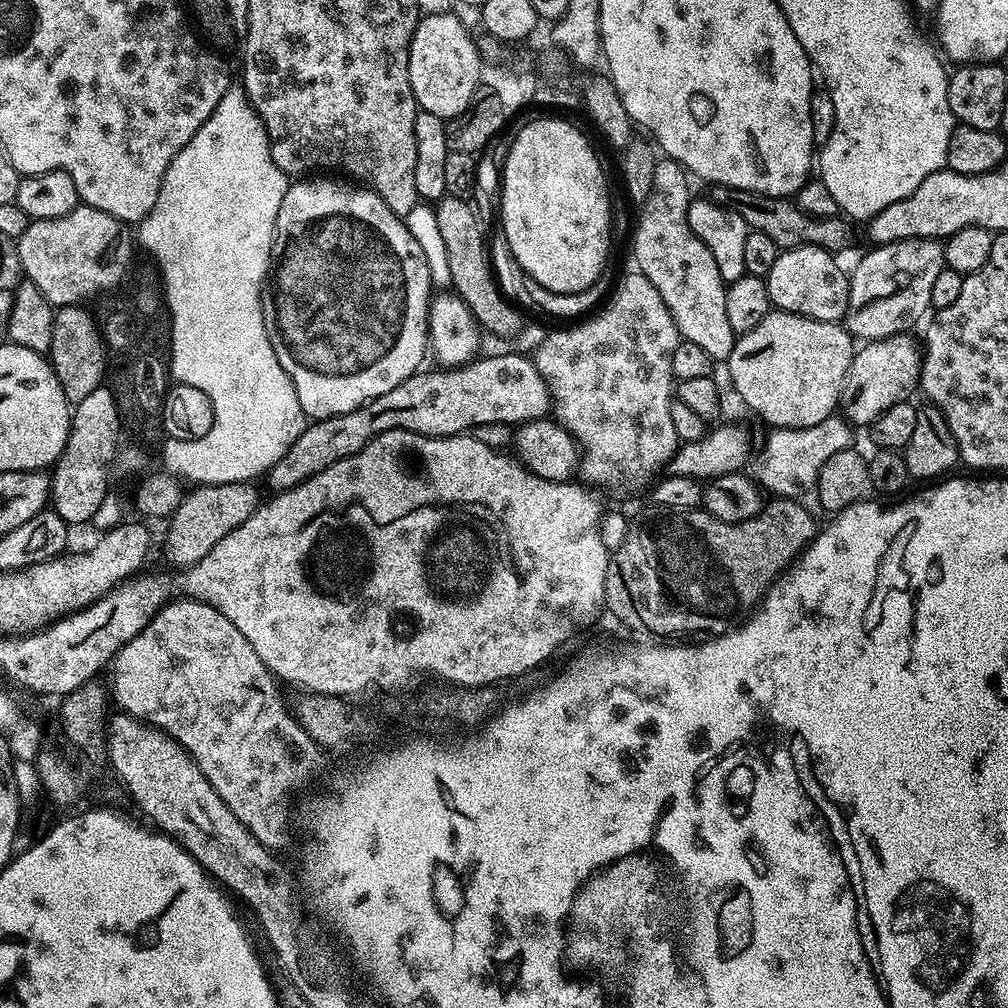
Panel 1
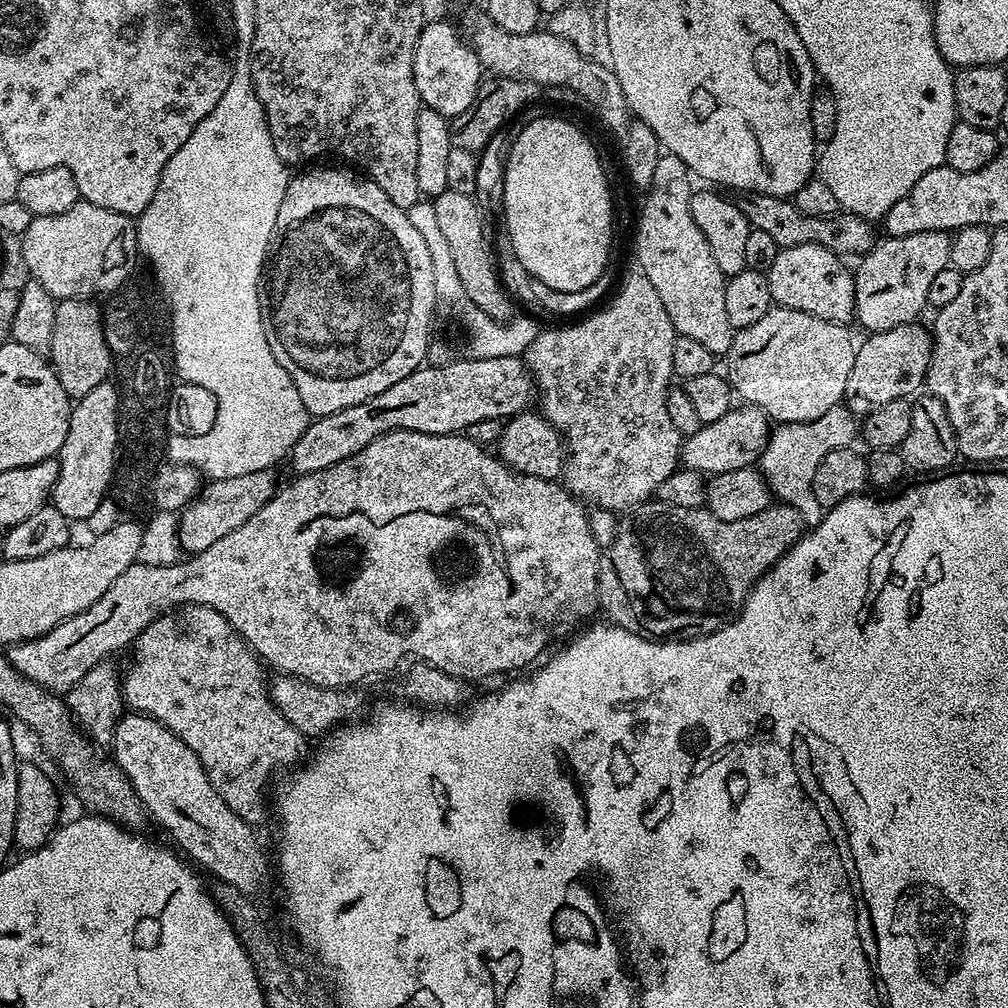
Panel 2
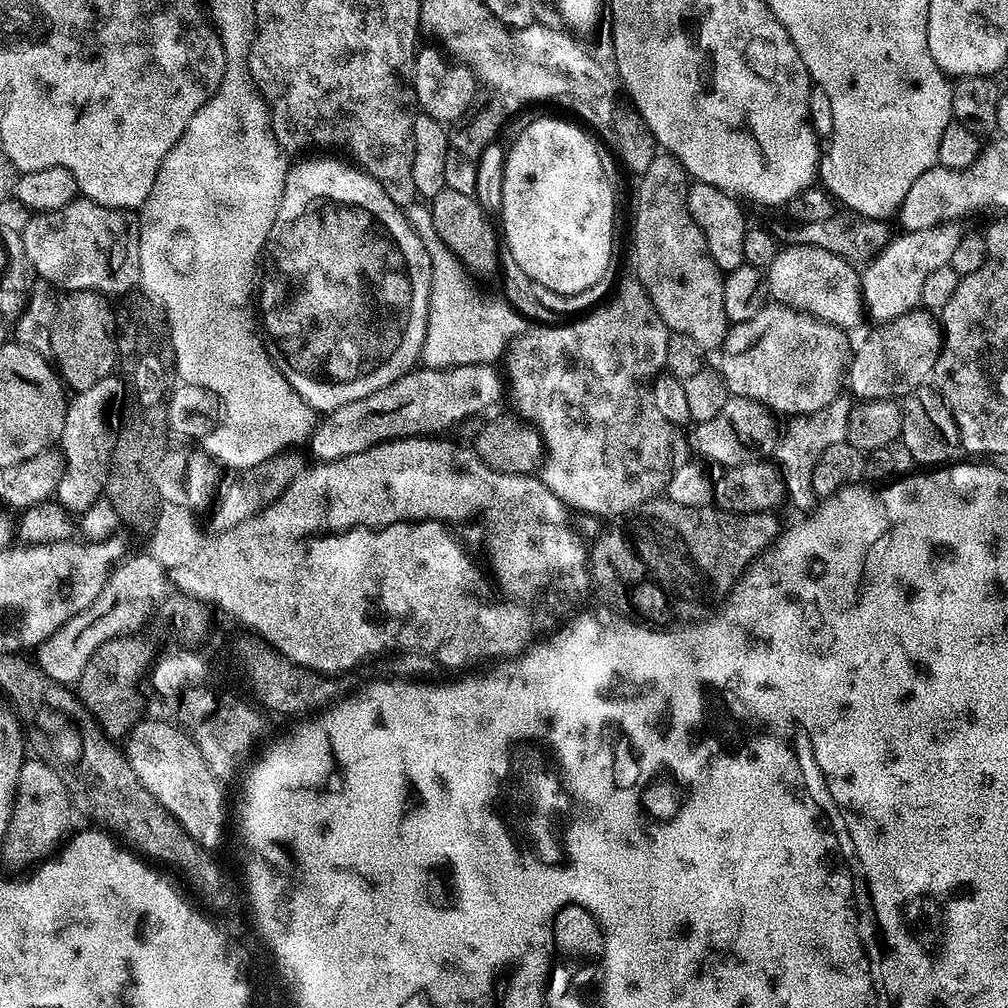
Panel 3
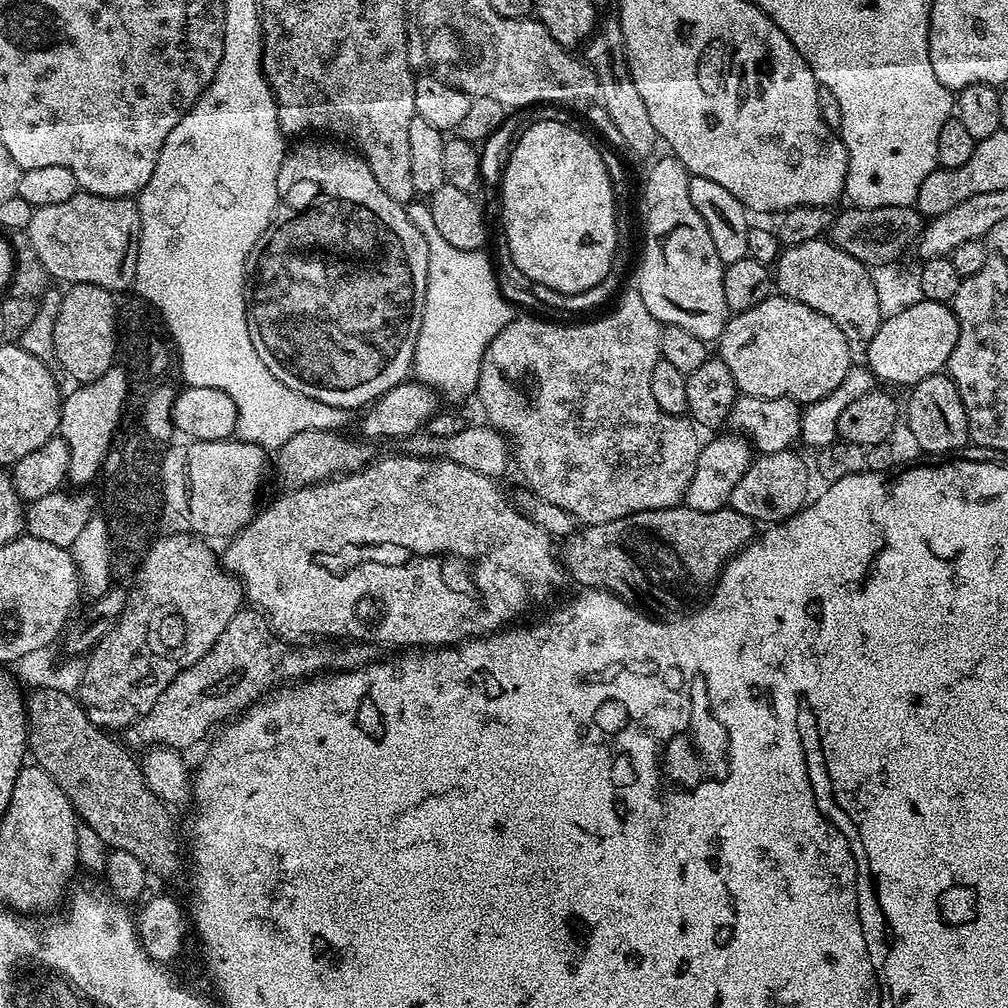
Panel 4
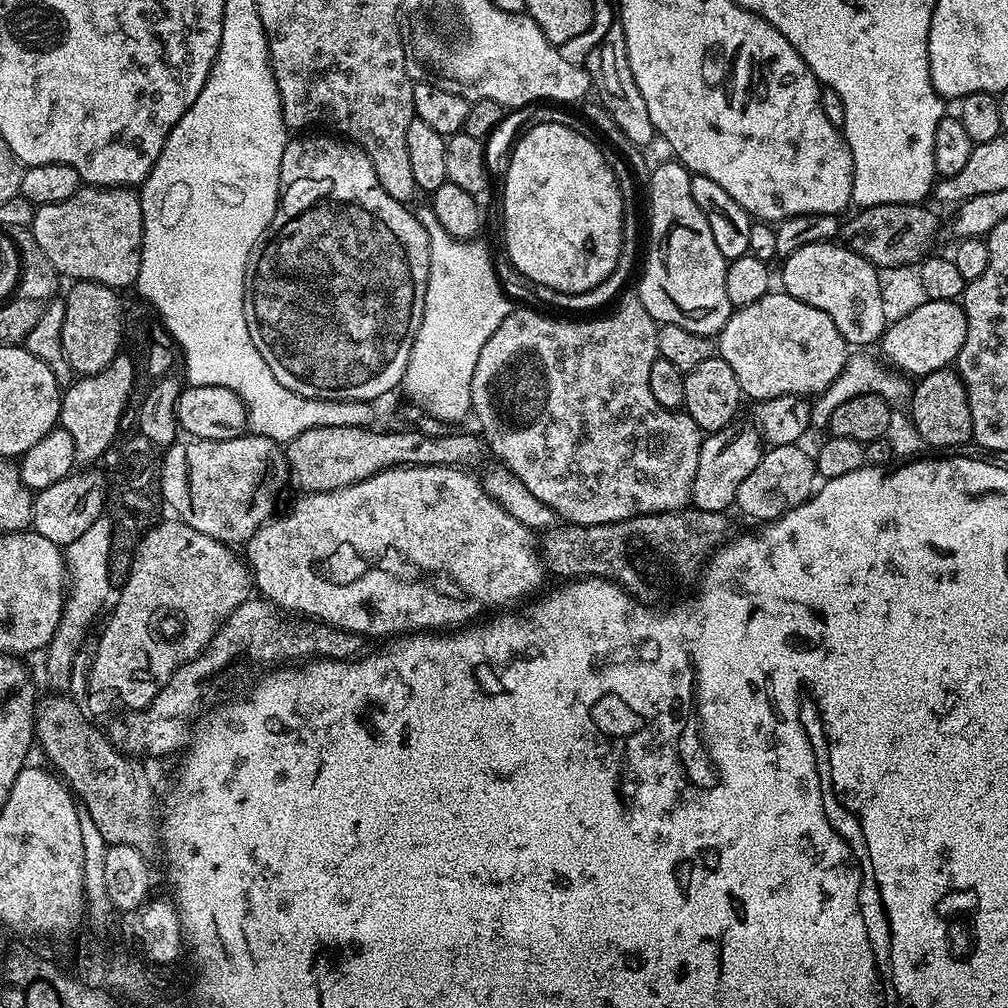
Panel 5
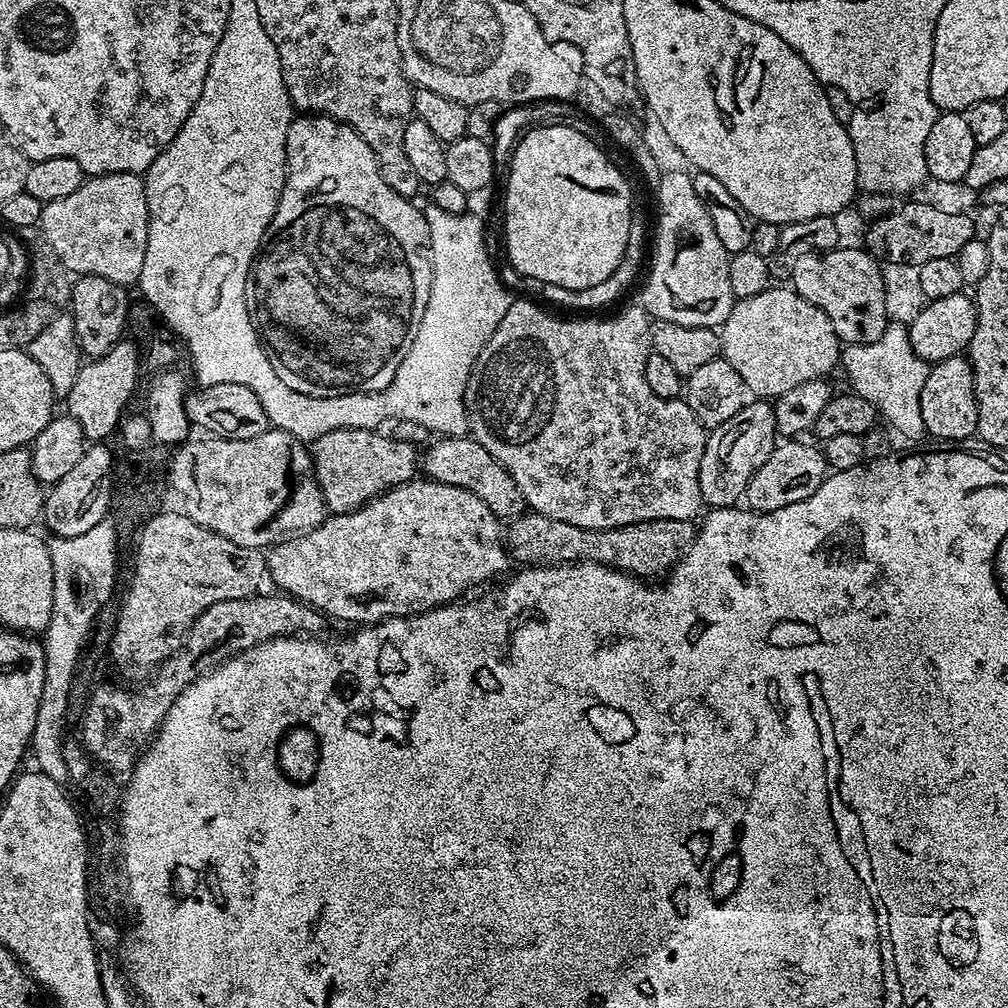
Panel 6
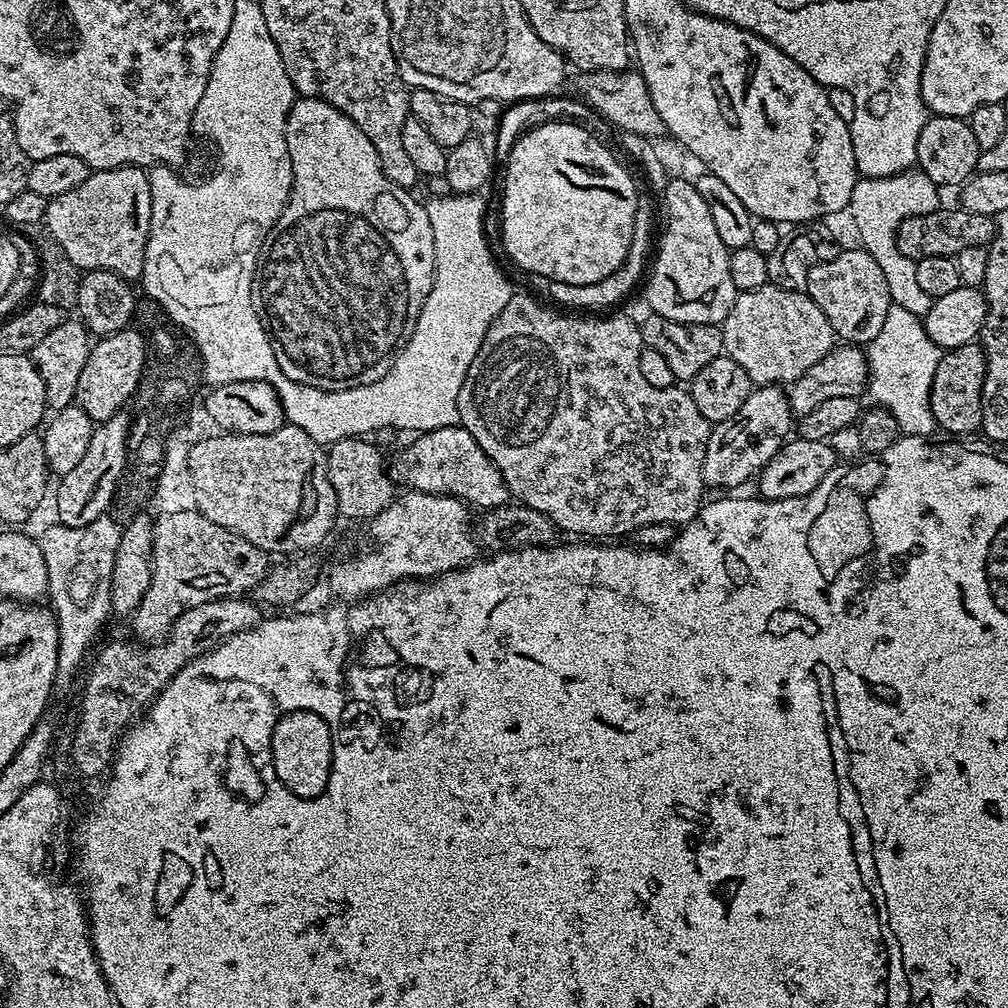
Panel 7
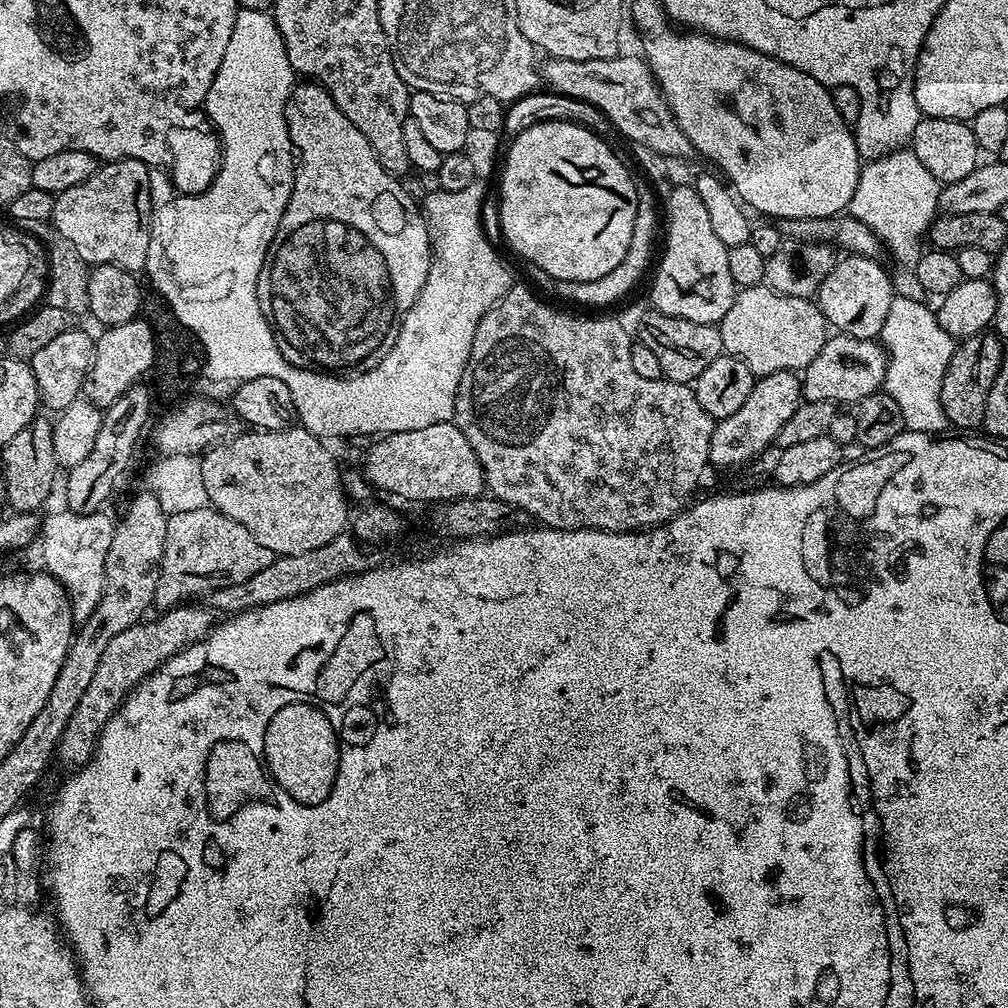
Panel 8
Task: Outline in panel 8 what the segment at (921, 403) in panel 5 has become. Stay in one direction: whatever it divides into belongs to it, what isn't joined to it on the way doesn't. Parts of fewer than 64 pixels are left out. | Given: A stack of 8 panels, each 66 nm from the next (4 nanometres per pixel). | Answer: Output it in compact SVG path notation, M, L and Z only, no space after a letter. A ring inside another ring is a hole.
M992 330L968 336L955 345L941 388L941 408L945 411L947 423L952 428L956 427L953 429L979 429L983 425L986 398L990 394L990 386L994 386L994 378L998 378L998 370L1005 355L1006 345Z

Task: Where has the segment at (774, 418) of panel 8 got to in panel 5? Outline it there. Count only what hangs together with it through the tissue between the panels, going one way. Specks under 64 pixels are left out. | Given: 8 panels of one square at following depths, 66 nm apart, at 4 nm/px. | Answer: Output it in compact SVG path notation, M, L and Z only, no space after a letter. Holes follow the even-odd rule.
M733 422L722 430L703 437L698 458L698 470L694 474L691 507L700 508L703 512L727 513L736 503L738 486L742 478L758 466L762 455L762 433L755 423L740 424Z

